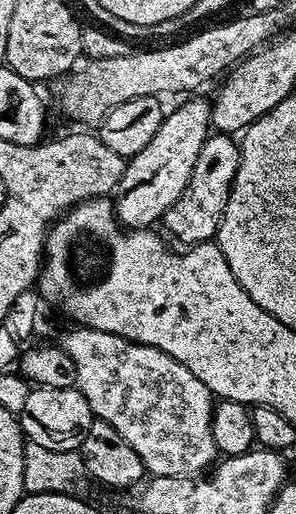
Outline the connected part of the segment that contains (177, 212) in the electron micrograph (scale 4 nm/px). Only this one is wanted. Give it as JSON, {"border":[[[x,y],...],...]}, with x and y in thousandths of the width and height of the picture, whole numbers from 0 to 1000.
{"border":[[[747,259],[699,263],[689,290],[676,290],[676,305],[662,305],[662,329],[649,329],[649,344],[622,375],[595,399],[561,409],[554,436],[564,459],[591,457],[608,471],[628,473],[615,477],[706,473],[733,459],[814,304],[818,288],[780,265]]]}

